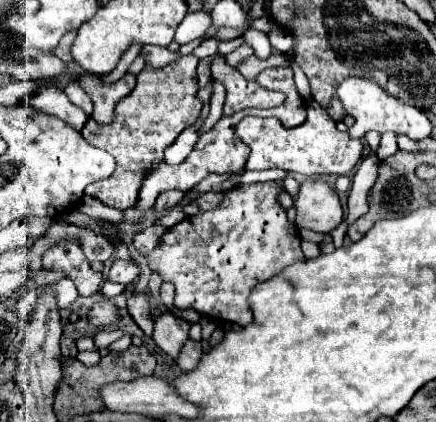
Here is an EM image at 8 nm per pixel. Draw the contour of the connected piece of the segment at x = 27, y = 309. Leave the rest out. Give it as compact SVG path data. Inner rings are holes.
M30 290L17 302L17 315L19 319L26 319L30 315L37 300L37 291Z

